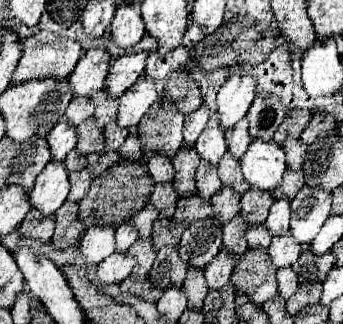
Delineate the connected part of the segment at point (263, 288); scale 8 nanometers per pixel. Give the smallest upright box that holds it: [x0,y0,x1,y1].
[232,249,278,305]

